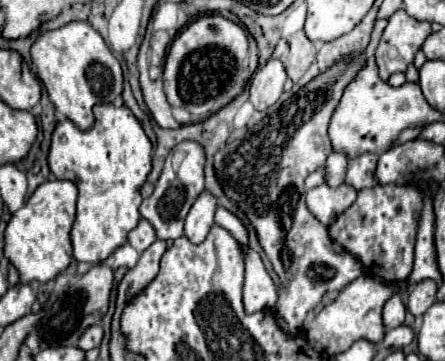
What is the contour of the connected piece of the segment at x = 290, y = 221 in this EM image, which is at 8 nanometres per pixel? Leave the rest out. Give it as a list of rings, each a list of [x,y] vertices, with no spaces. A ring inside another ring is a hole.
[[[364,54],[338,60],[288,98],[278,112],[268,114],[252,126],[242,140],[224,144],[214,154],[214,170],[224,194],[244,210],[262,250],[280,278],[276,320],[290,336],[302,328],[308,310],[312,310],[326,292],[340,292],[364,274],[360,260],[332,242],[326,226],[322,226],[304,204],[304,180],[325,165],[326,156],[332,152],[328,122],[340,102],[344,86],[348,86],[362,68]]]

